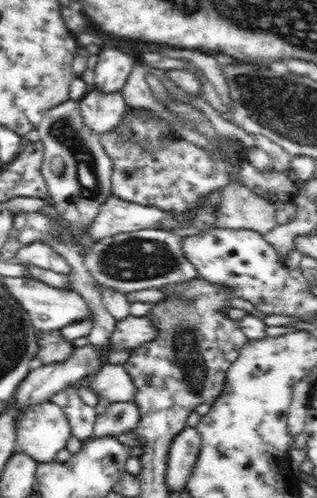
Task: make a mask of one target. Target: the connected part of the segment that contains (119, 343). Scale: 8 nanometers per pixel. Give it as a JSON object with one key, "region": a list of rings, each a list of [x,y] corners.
{"region":[[[128,315],[122,320],[116,321],[115,329],[109,338],[110,349],[122,351],[136,350],[145,343],[151,342],[158,336],[158,329],[154,321],[144,316]]]}

